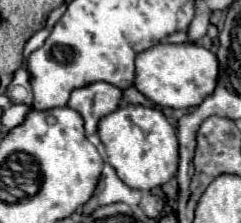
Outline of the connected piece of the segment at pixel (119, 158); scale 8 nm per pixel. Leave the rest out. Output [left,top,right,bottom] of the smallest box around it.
[98,105,178,191]

